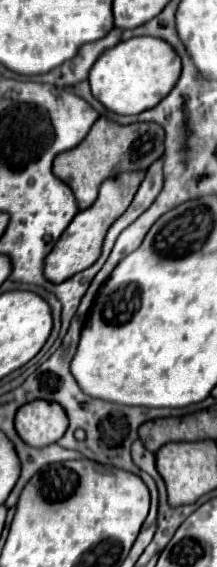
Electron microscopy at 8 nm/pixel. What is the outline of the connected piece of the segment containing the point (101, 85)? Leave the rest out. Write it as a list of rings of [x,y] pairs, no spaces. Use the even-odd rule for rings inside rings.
[[[138,36],[118,42],[114,48],[108,48],[100,54],[96,64],[90,70],[90,88],[92,94],[116,114],[140,114],[156,106],[178,82],[182,64],[174,48],[154,36]]]

